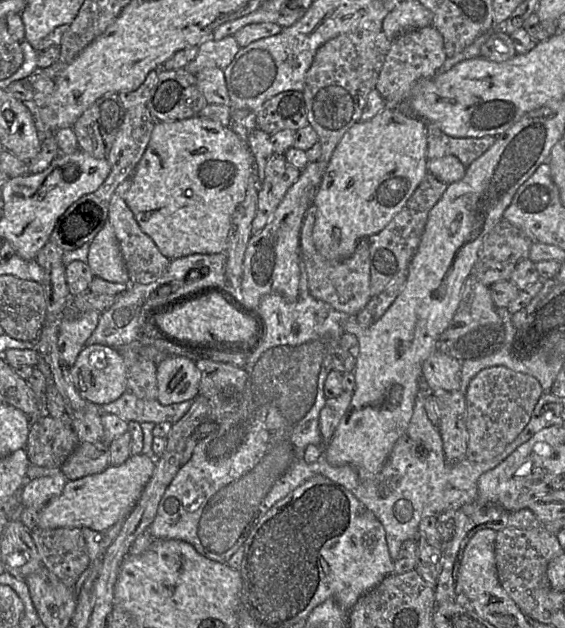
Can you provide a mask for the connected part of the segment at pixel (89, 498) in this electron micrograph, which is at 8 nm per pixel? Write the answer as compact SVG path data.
M146 454L130 456L119 466L108 466L104 471L68 481L59 495L50 500L40 511L37 527L88 528L105 532L119 520L125 520L139 500L156 468L156 461Z

